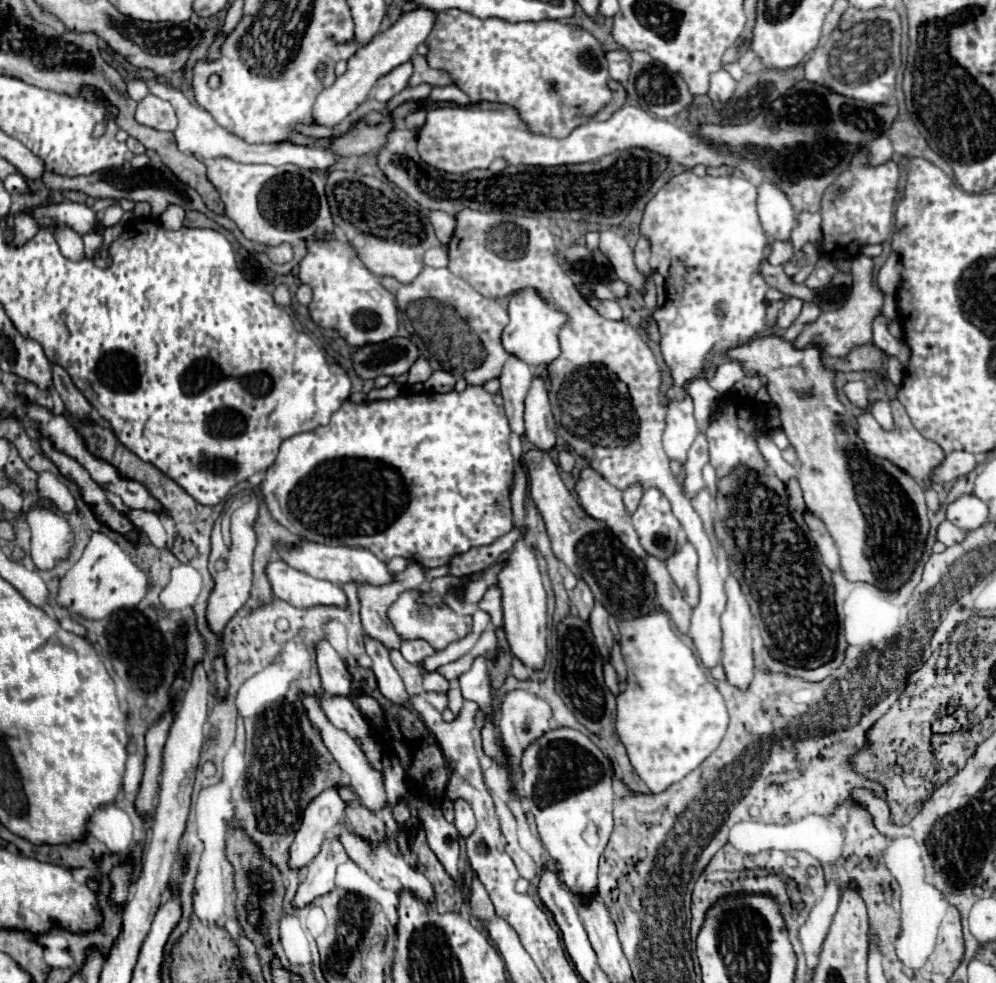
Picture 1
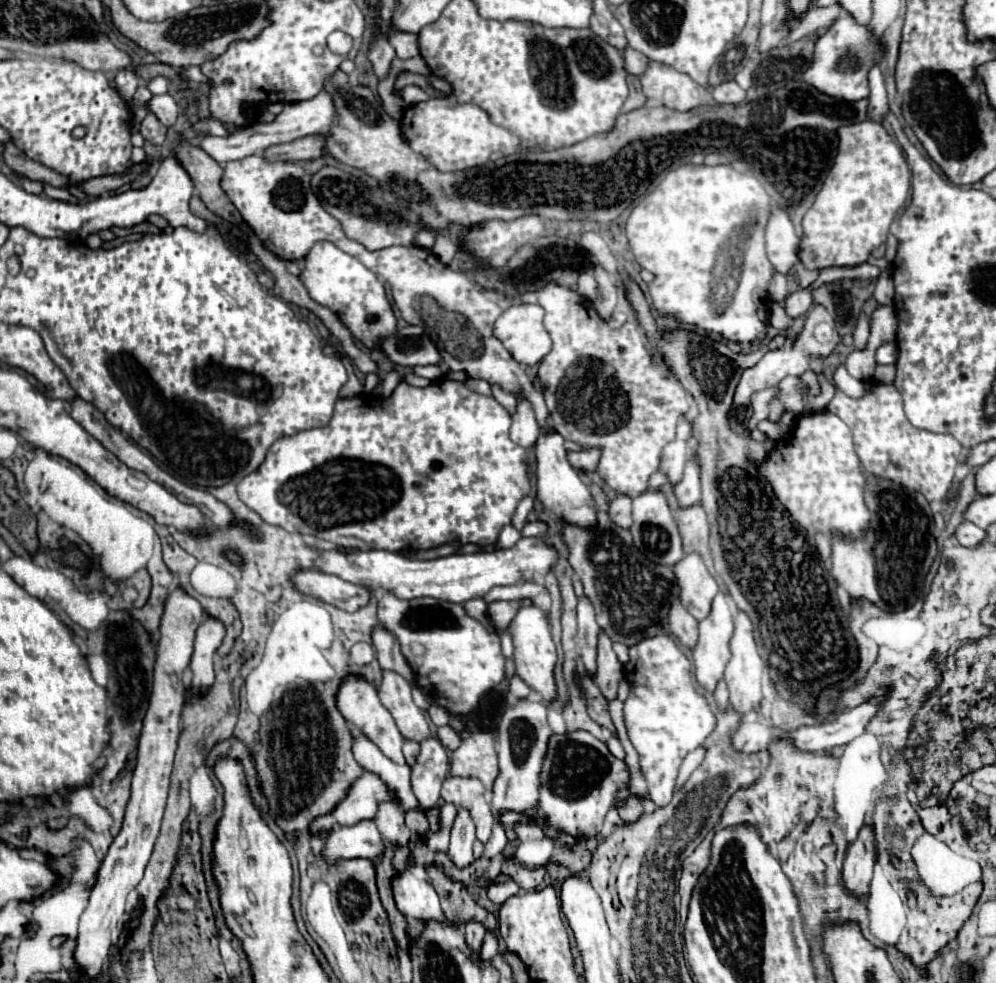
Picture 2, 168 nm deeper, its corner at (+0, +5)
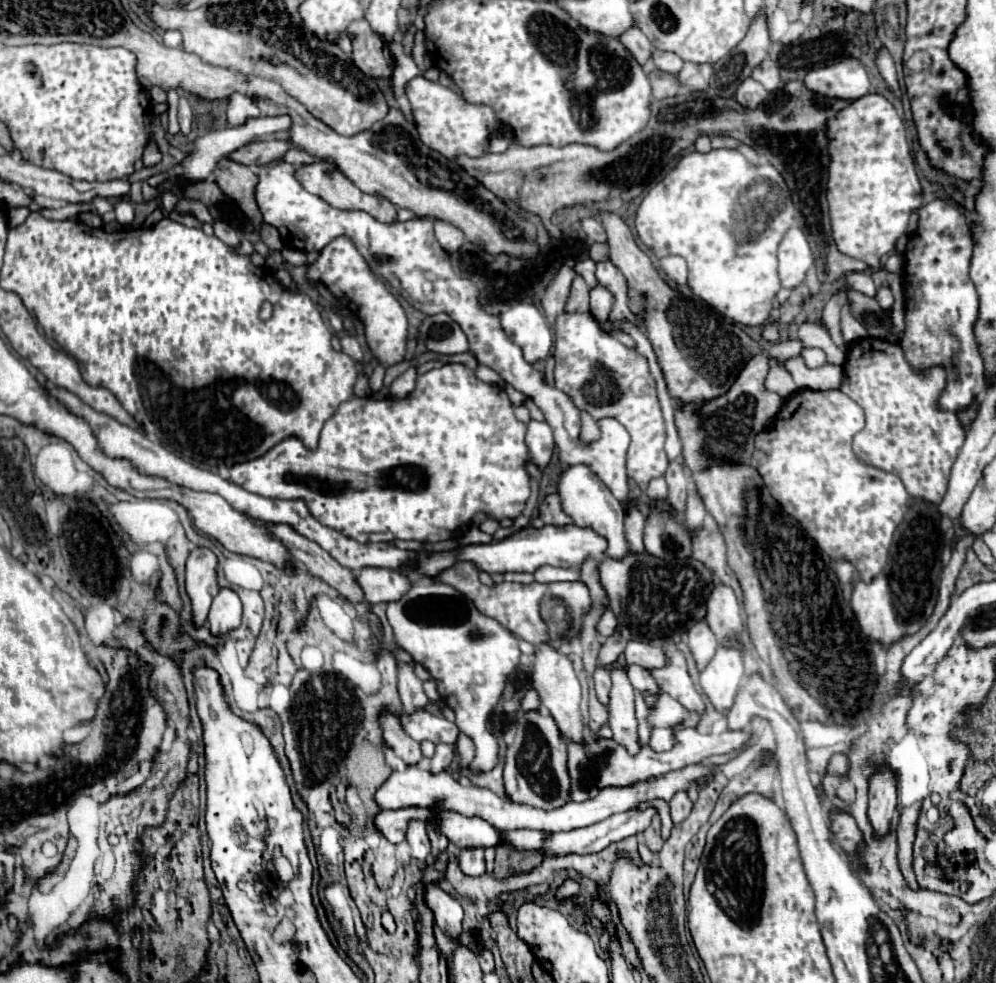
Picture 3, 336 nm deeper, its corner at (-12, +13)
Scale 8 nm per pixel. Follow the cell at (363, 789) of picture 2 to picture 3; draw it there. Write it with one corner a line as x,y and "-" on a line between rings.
408,765
404,771
392,771
392,775
384,781
384,785
378,787
378,791
374,795
374,801
378,803
380,809
404,809
404,807
430,807
430,803
434,803
434,799
446,799
446,807
450,811
456,811
456,813
466,815
466,817
474,817
474,815
482,817
498,829
506,829
506,831
510,831
510,829
572,831
572,829
594,825
594,823
598,823
598,821
602,821
602,819
606,819
614,813
628,811
640,801
648,801
648,799
654,799
654,797
670,801
670,797
676,791
686,791
692,781
702,785
710,779
712,779
712,769
690,765
682,771
672,771
664,777
650,779
650,781
644,781
644,783
636,783
636,785
630,785
630,787
608,787
608,789
602,789
598,793
598,797
594,797
590,801
582,801
582,803
568,801
558,809
546,811
546,809
536,809
536,807
526,805
526,803
512,801
510,797
504,797
504,795
496,795
490,789
482,789
482,787
476,787
476,785
464,787
458,781
454,781
448,771
444,771
442,775
430,775
430,771
424,771
416,765

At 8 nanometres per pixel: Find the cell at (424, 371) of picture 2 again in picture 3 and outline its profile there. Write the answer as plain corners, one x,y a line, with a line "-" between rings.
408,367
398,379
392,381
392,385
390,385
390,395
392,395
394,399
398,399
400,393
410,393
410,391
414,389
416,375
418,375
418,373
416,373
416,367

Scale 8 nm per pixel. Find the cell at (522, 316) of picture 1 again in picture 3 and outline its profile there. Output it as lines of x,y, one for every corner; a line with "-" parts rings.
514,303
502,315
502,327
524,353
528,363
546,359
552,349
552,327
532,303

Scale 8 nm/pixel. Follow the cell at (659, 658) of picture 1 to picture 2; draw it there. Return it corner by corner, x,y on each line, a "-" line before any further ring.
664,633
656,635
654,639
642,639
638,645
630,647
630,663
626,665
626,679
632,687
630,695
624,703
624,723
628,729
628,737
640,755
640,769
648,783
650,799
656,803
656,807
664,807
666,803
670,803
670,799
674,795
674,779
678,775
678,769
680,769
686,753
704,745
706,737
714,731
716,719
714,719
704,695
696,687
696,681
692,677
690,659
678,649
674,639

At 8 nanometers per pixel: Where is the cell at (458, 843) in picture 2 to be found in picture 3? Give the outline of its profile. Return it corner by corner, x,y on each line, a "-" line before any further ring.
482,847
460,849
458,851
458,861
460,861
462,873
466,873
466,875
482,875
486,871
486,865
484,865
484,849

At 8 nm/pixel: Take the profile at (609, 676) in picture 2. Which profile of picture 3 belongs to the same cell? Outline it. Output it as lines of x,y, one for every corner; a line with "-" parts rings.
626,667
612,669
612,689
610,689
610,729
614,731
614,741
622,743
630,753
638,753
638,733
634,717
634,689
630,685

